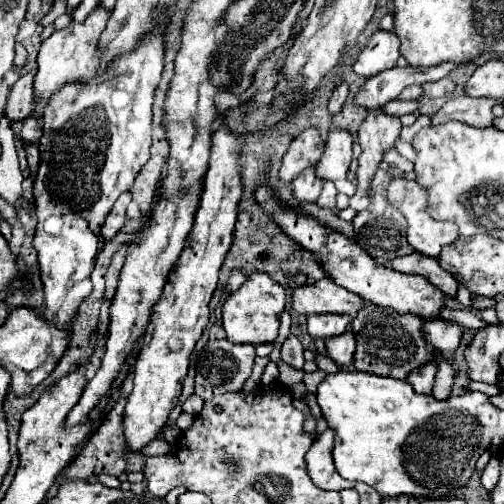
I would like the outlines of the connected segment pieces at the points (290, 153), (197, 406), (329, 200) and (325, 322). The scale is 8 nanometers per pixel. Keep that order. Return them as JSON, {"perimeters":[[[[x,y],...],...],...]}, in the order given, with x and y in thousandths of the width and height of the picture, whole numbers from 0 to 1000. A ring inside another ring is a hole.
{"perimeters":[[[[613,250],[605,254],[597,266],[589,266],[569,298],[569,306],[562,310],[562,329],[554,337],[554,353],[562,361],[581,361],[581,353],[613,333],[625,329],[641,306],[645,282],[633,270],[629,250]]],[[[379,782],[379,786],[363,798],[363,817],[379,821],[379,825],[395,821],[395,817],[399,817],[399,810],[403,810],[403,794],[399,794],[399,790],[391,790],[387,782]]],[[[645,361],[637,389],[629,393],[629,405],[645,409],[645,413],[665,413],[665,389],[669,389],[669,377],[665,377],[661,361]]],[[[617,623],[609,627],[609,655],[617,671],[657,671],[685,659],[696,639],[692,623]]]]}

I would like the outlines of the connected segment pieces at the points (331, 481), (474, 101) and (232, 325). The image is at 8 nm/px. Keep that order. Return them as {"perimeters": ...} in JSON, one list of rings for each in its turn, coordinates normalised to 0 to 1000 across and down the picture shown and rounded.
{"perimeters":[[[[645,853],[637,865],[629,865],[605,901],[605,921],[609,921],[609,940],[621,948],[621,960],[633,964],[637,972],[685,972],[700,968],[704,956],[692,956],[677,948],[661,925],[657,893],[661,893],[661,853]]],[[[903,190],[855,234],[855,246],[883,246],[891,238],[915,238],[935,250],[974,250],[978,226],[974,214],[982,198],[970,194],[931,194],[931,190]]],[[[502,540],[470,579],[454,583],[454,591],[442,603],[442,651],[450,675],[466,683],[502,683],[502,687],[542,679],[554,655],[550,623],[565,611],[565,599],[569,583],[558,563],[542,560],[526,540]]]]}

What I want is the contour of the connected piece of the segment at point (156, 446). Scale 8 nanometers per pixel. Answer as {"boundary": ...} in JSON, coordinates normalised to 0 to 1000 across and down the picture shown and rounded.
{"boundary":[[[304,873],[286,891],[284,901],[290,907],[327,903],[335,895],[337,883],[329,875]]]}

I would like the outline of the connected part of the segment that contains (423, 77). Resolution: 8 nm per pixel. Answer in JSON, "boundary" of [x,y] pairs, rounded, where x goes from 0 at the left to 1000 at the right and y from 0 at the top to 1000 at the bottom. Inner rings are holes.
{"boundary":[[[887,123],[887,127],[863,131],[859,139],[819,139],[819,131],[804,131],[804,135],[784,131],[784,135],[760,139],[756,147],[744,147],[724,163],[724,171],[704,190],[704,202],[728,218],[740,218],[748,210],[760,210],[784,198],[804,171],[875,159],[903,135],[907,131],[899,131],[899,123],[895,127]]]}

